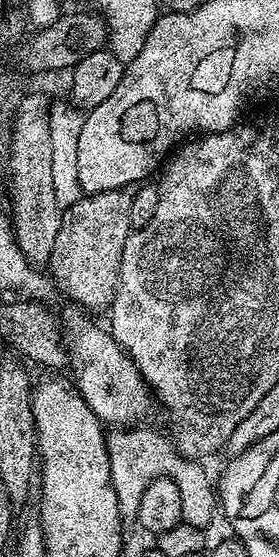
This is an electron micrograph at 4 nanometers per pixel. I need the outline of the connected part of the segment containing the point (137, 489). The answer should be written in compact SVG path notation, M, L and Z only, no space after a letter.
M121 426L108 433L105 445L109 451L111 462L111 482L115 486L115 498L119 502L122 517L136 517L140 508L143 492L152 480L160 476L169 476L178 484L185 501L184 523L202 530L208 529L213 515L219 512L219 496L215 484L209 481L209 476L200 468L198 461L186 458L177 450L176 443L169 440L161 432L156 432L150 426Z

